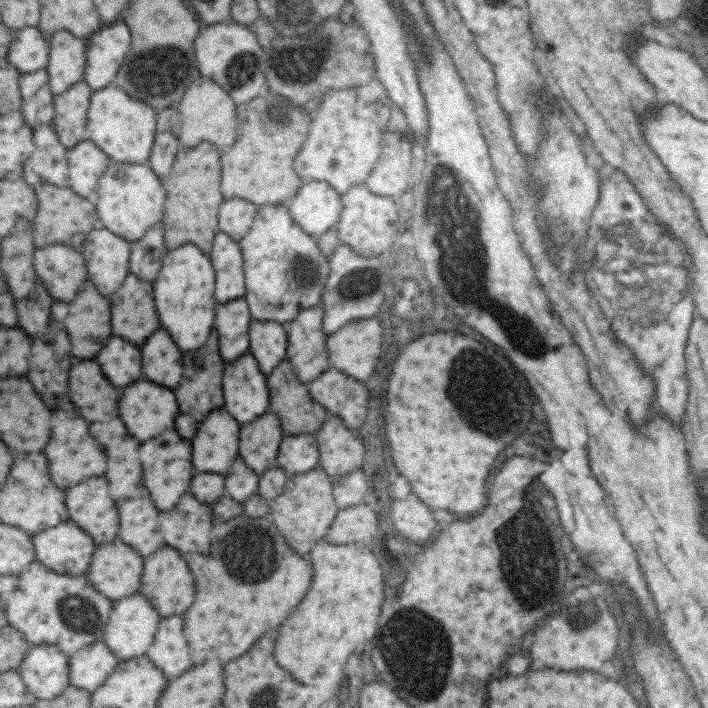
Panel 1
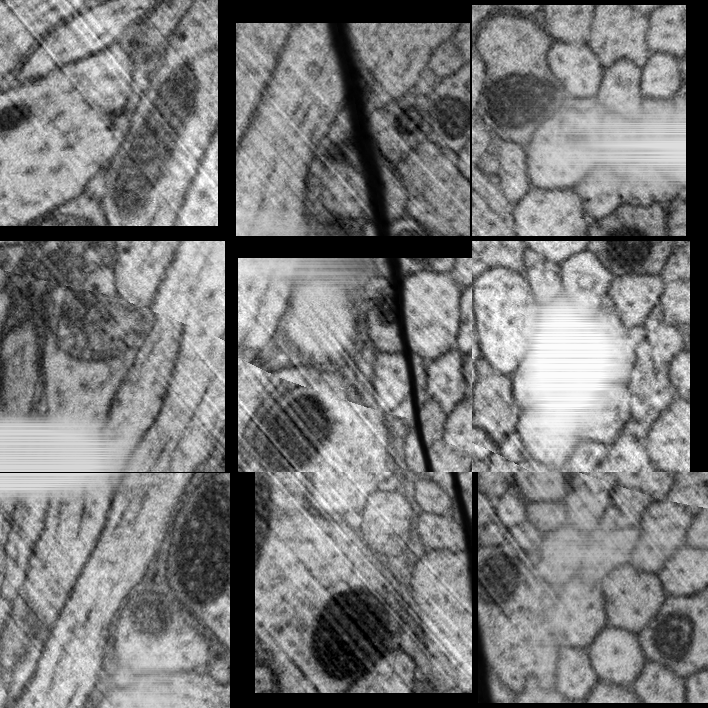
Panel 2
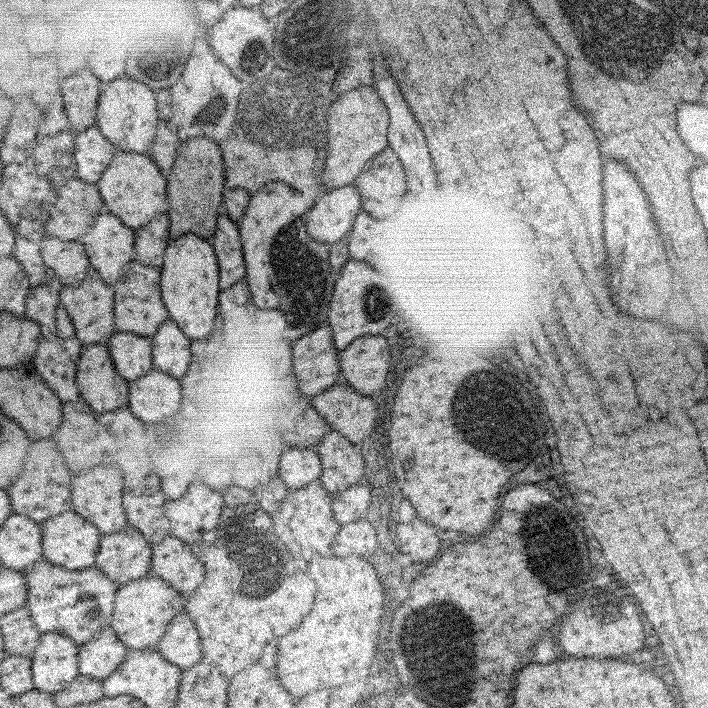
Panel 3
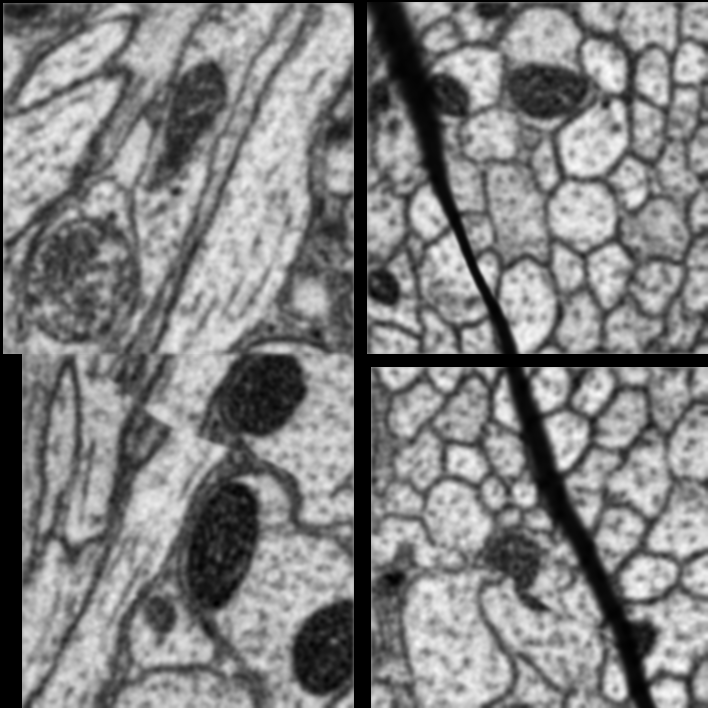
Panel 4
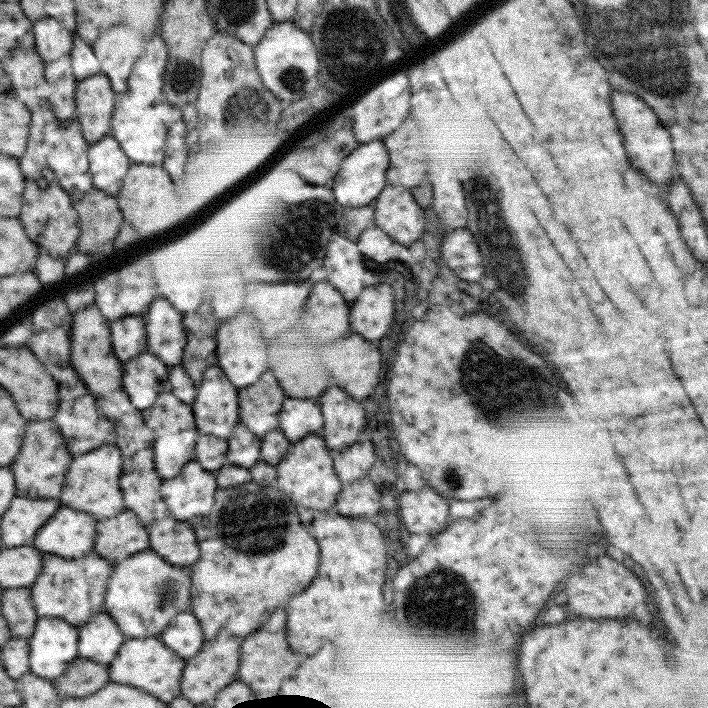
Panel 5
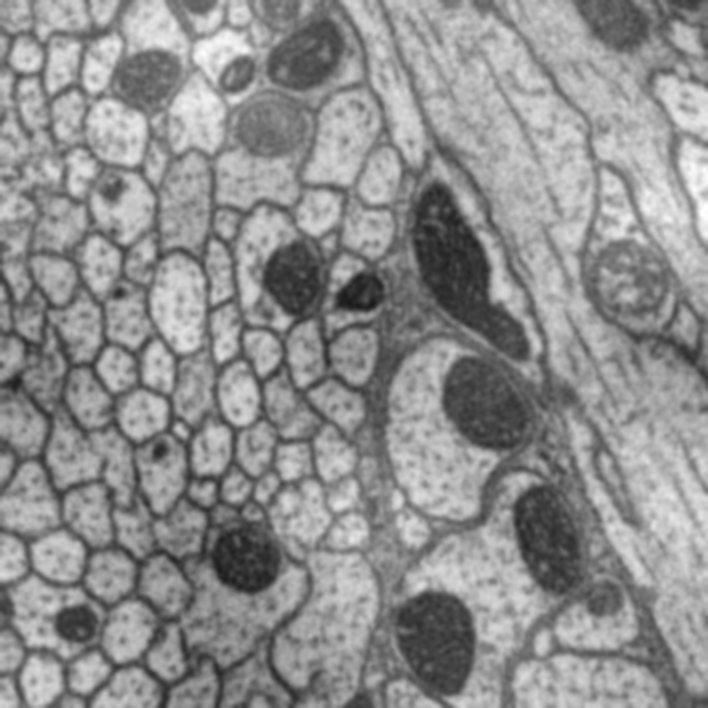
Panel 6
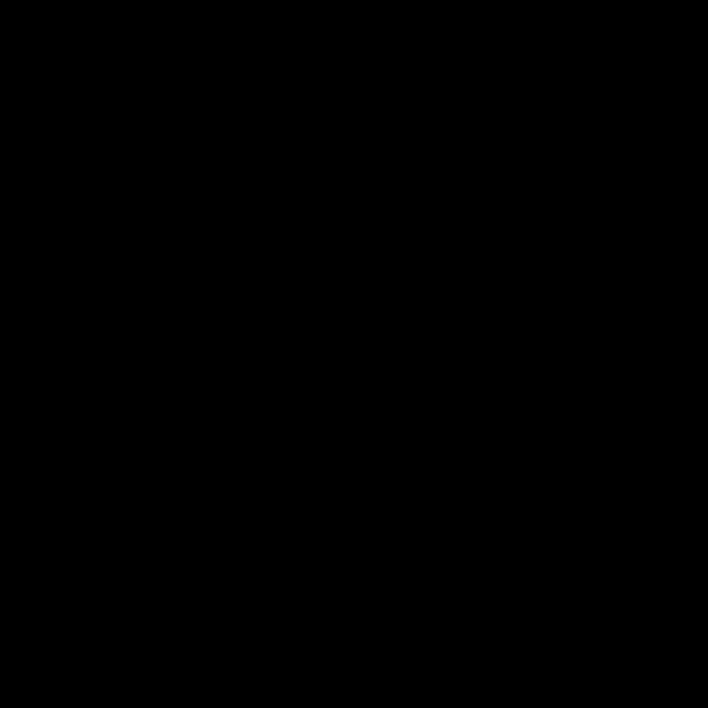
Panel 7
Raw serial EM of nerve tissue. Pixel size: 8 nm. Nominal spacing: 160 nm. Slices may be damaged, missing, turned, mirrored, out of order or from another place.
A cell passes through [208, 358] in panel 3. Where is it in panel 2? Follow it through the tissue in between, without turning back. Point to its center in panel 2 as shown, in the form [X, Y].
[495, 410]

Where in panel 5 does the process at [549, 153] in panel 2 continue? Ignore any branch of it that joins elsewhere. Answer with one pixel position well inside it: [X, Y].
[137, 123]

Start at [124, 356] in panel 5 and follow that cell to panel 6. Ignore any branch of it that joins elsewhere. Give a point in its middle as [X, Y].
[117, 371]

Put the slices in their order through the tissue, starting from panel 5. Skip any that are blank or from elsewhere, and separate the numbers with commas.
5, 3, 6, 1, 4, 2

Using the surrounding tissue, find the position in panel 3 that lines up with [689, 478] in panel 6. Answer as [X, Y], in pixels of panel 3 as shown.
[686, 490]

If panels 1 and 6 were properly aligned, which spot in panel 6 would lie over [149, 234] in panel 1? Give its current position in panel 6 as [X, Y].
[135, 245]

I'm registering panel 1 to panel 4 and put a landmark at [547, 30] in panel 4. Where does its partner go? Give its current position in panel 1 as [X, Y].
[151, 18]

